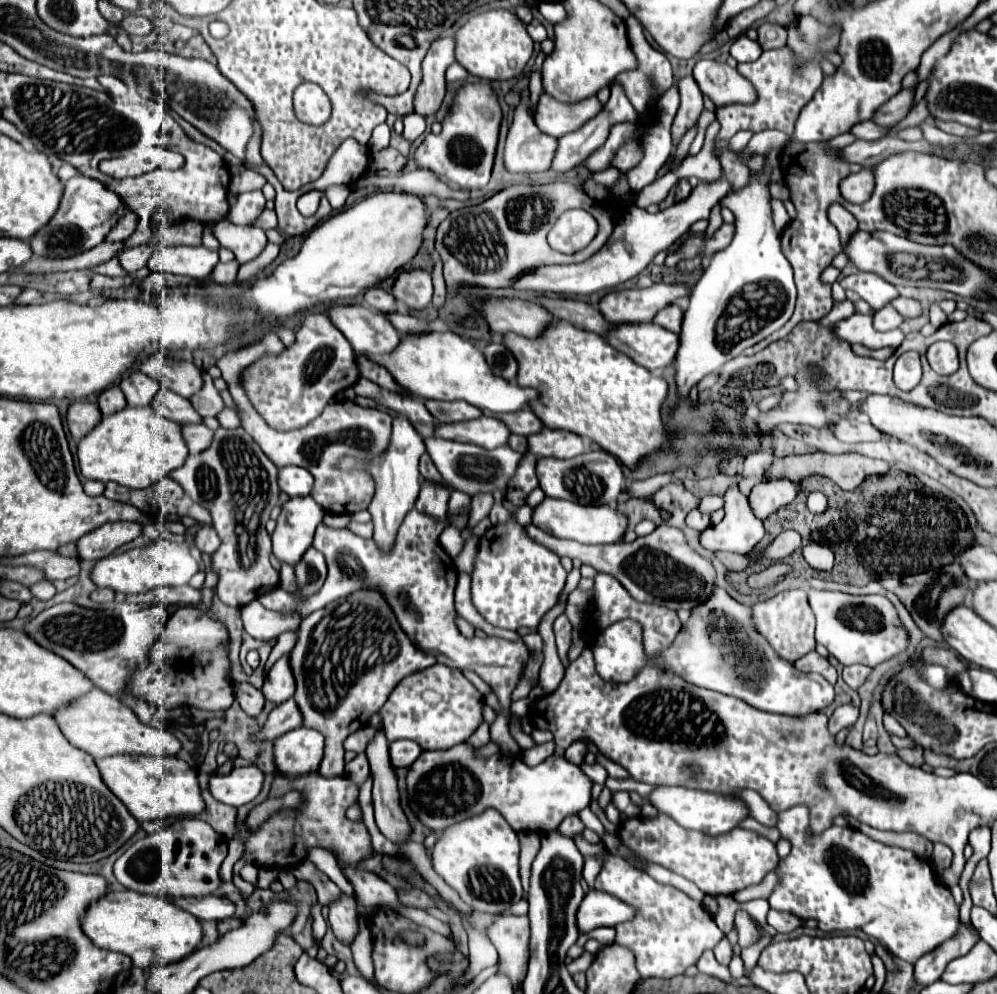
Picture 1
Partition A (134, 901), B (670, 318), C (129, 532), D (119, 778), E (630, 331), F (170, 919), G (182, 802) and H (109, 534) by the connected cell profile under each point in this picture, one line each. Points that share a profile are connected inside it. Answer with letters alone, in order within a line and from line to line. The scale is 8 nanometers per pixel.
A F
B
C H
D G
E

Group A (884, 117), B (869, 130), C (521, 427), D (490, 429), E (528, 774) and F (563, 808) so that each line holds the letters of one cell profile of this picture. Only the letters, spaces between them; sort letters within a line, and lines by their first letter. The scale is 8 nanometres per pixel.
A
B
C
D
E F

